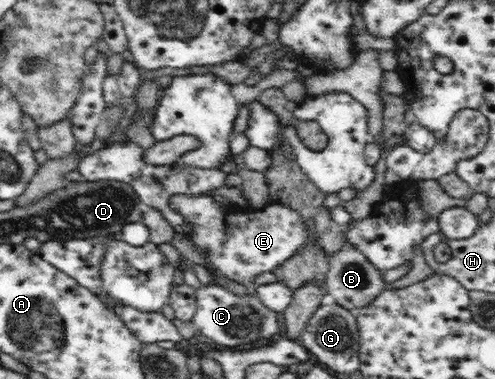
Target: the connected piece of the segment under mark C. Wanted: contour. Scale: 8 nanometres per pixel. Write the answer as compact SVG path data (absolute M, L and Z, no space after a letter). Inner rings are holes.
M210 284L201 286L197 290L196 296L197 306L192 321L204 336L212 338L220 346L233 349L248 342L272 338L274 334L280 332L278 313L274 309L266 307L266 304L262 303L262 300L258 299L253 291L249 295L239 296L224 287Z

